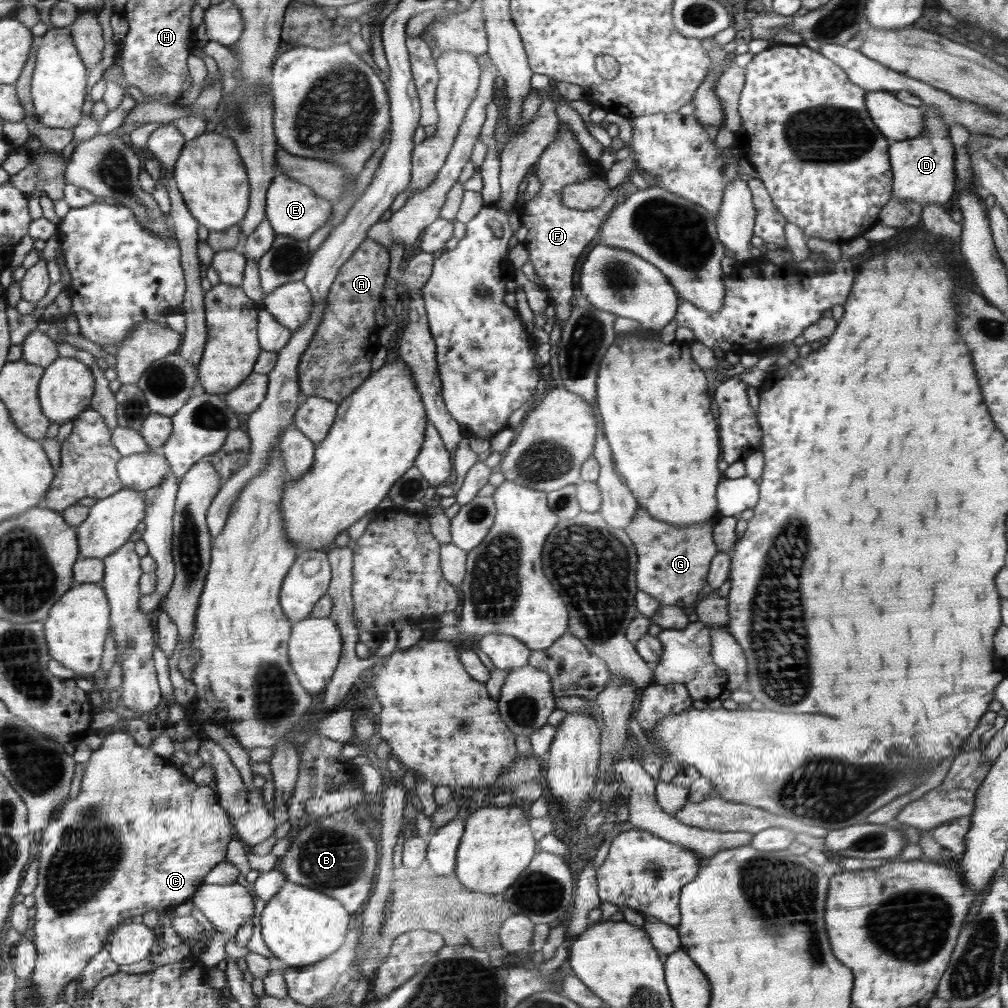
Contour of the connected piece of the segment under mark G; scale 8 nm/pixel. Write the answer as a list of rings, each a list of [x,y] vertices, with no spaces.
[[[639,504],[624,528],[633,546],[638,548],[638,591],[648,592],[662,606],[685,608],[694,604],[700,590],[708,584],[709,569],[718,552],[712,540],[715,522],[716,518],[692,527],[676,526],[654,520]]]

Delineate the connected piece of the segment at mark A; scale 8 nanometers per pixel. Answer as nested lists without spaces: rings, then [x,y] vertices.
[[[368,238],[340,267],[326,295],[328,305],[324,309],[323,319],[300,359],[298,382],[302,400],[313,396],[326,397],[326,400],[336,401],[340,405],[369,378],[372,370],[370,362],[377,352],[378,334],[370,330],[376,328],[376,309],[383,303],[383,290],[390,284],[388,268],[389,250]]]

